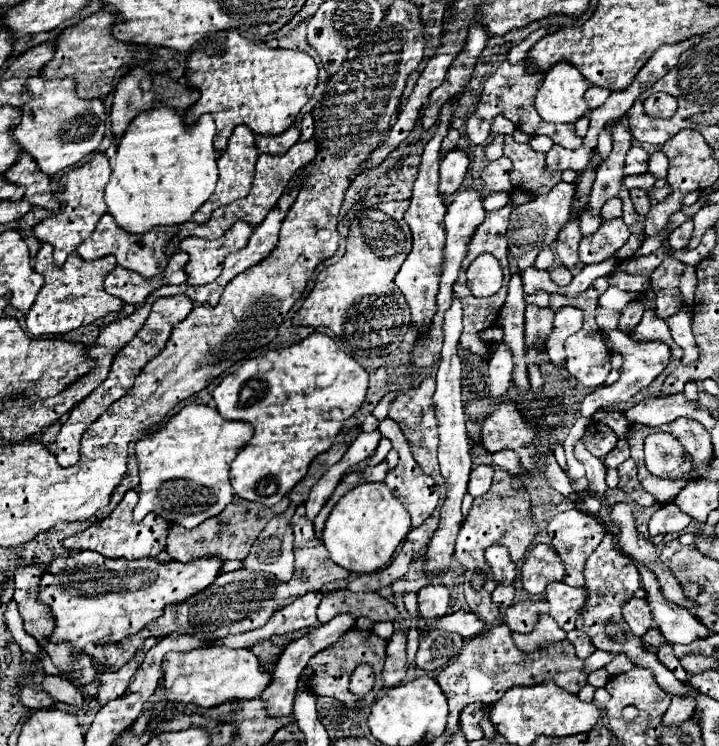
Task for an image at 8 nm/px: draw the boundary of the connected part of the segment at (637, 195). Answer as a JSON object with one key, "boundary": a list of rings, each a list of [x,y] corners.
{"boundary":[[[632,189],[630,197],[632,197],[632,203],[634,203],[634,209],[640,215],[646,215],[646,211],[648,211],[648,193],[644,189]]]}

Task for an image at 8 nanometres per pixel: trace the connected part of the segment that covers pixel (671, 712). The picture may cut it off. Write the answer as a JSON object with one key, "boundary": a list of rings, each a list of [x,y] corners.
{"boundary":[[[674,697],[672,703],[670,703],[670,707],[668,707],[668,711],[666,711],[666,715],[662,717],[662,725],[664,725],[664,727],[678,729],[684,721],[690,719],[692,709],[694,709],[694,701]]]}

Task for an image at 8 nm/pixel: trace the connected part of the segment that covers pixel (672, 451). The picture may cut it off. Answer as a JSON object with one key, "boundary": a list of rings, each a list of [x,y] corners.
{"boundary":[[[652,433],[644,443],[646,467],[652,475],[658,477],[682,477],[682,465],[686,459],[680,459],[680,443],[666,433]]]}

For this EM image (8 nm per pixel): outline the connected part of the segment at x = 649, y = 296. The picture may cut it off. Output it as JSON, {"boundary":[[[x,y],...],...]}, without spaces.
{"boundary":[[[652,289],[646,291],[646,305],[648,305],[648,309],[644,311],[644,317],[642,317],[640,325],[636,325],[636,329],[630,333],[630,337],[632,337],[634,341],[660,339],[660,341],[664,341],[664,343],[670,345],[671,356],[673,358],[681,359],[683,351],[680,347],[674,345],[666,321],[662,321],[662,319],[656,317],[656,313],[654,313],[656,309],[654,309],[654,293],[652,293]]]}

